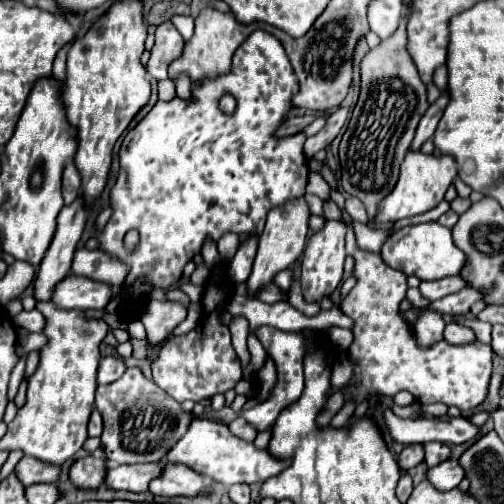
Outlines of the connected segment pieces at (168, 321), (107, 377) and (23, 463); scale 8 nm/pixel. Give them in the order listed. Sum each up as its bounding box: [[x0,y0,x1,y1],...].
[[141,301,187,347],[97,357,125,385],[15,457,59,485]]

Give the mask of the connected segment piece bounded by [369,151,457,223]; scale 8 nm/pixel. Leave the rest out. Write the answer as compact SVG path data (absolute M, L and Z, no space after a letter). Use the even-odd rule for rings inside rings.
M409 151L405 155L405 161L401 163L401 173L399 173L395 189L377 205L377 215L369 219L369 223L397 223L401 219L421 215L421 213L435 209L443 201L445 191L453 183L455 175L457 175L457 165L453 157Z

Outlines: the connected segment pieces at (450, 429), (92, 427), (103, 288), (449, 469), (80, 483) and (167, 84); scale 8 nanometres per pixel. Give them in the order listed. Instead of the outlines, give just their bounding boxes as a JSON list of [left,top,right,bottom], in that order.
[[385,409,481,445],[89,409,103,437],[51,277,111,309],[425,459,463,491],[69,447,107,489],[157,79,175,101]]

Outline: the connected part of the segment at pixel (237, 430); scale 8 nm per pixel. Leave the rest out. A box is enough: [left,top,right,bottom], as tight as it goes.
[229,417,257,441]

